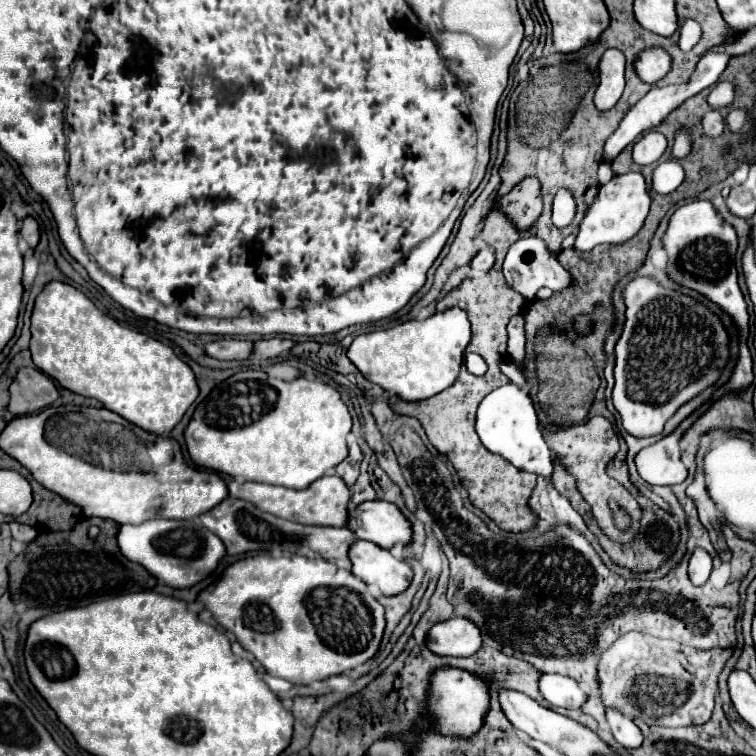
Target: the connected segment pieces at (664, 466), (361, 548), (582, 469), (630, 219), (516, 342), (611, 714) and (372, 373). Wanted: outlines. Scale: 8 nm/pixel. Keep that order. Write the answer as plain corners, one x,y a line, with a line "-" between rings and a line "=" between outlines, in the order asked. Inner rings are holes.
695,418
683,422
683,426
675,432
673,444
671,436
663,436
659,442
643,448
635,456
637,472
645,482
655,486
673,486
681,484
687,478
687,468
679,458
681,450
677,448
677,440
681,440
681,436
693,426
693,422
=
359,540
359,544
351,546
349,558
353,562
351,572
365,584
377,586
383,596
405,592
413,580
413,570
403,560
393,558
389,550
373,542
=
593,416
591,420
587,420
585,424
575,424
568,429
543,430
543,438
547,442
547,446
551,448
553,456
559,456
559,462
563,464
563,468
575,478
577,490
581,492
581,496
585,498
585,502
593,508
595,512
595,520
599,524
599,528
615,542
615,544
629,544
635,540
637,532
639,532
639,520
641,520
641,506
637,504
637,500
613,478
609,478
605,474
605,466
609,460
613,460
613,456
619,452
619,440
617,434
613,430
613,424
605,418
605,416
-
615,498
627,512
635,512
635,528
631,528
629,532
619,532
613,526
611,520
611,510
607,506
607,500
=
627,172
627,174
614,175
607,184
599,188
599,196
595,204
591,204
591,208
587,210
587,216
579,226
575,248
579,252
591,252
597,244
605,244
605,242
623,244
631,240
643,228
650,206
651,196
643,174
=
518,314
511,318
507,325
508,343
507,353
510,361
523,368
523,358
525,358
525,319
524,314
=
605,708
605,718
609,722
609,728
611,728
611,734
615,736
615,740
623,746
623,748
637,748
641,746
643,742
643,736
641,736
641,730
633,724
633,720
615,710
615,708
=
449,308
423,322
409,320
389,330
361,334
351,342
347,356
369,382
393,396
415,402
431,398
455,382
469,338
471,324
467,314
461,308

